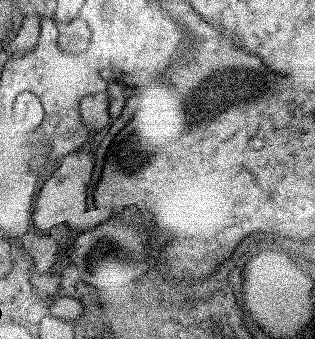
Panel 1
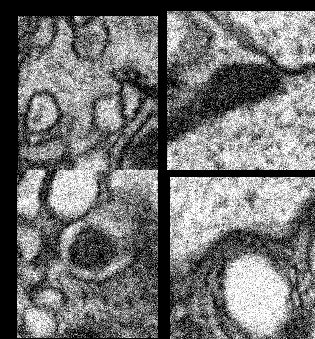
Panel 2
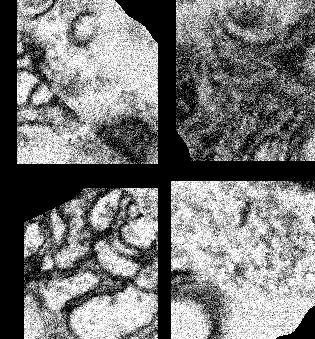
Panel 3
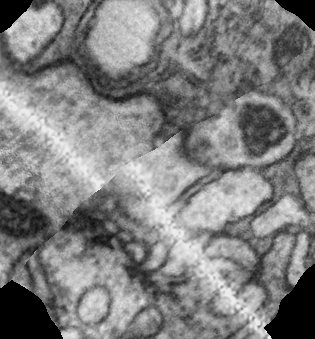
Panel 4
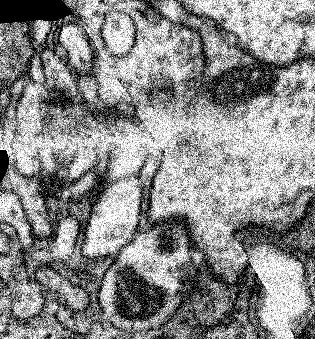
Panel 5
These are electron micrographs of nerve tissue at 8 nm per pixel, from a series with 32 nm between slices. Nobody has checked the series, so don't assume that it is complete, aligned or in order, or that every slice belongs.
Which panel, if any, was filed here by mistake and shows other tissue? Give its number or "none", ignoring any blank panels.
none

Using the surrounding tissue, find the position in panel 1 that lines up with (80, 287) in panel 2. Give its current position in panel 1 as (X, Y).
(97, 295)

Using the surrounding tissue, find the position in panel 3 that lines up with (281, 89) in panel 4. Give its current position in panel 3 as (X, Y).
(225, 42)

